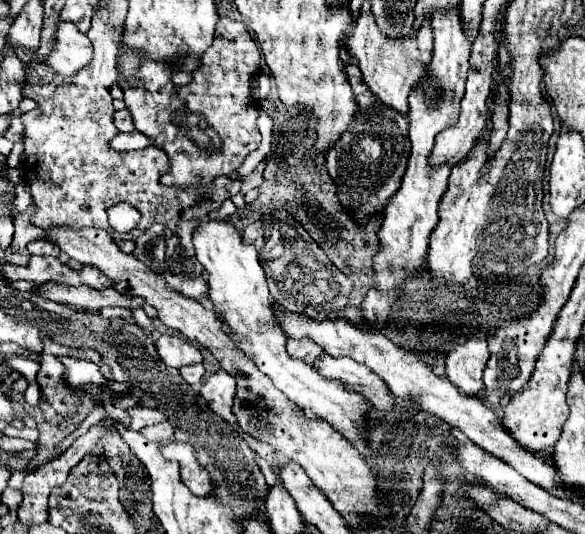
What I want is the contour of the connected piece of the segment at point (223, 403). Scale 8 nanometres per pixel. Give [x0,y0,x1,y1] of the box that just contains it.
[200,370,236,424]

